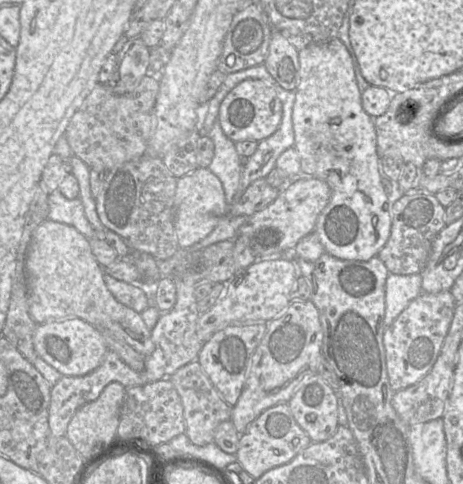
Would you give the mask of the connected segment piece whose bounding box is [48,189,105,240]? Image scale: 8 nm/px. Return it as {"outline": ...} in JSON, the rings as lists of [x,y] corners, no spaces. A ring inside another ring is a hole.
{"outline":[[[57,189],[49,194],[48,220],[70,225],[77,229],[87,239],[101,239],[105,237],[104,231],[95,230],[85,216],[81,200],[67,199]]]}

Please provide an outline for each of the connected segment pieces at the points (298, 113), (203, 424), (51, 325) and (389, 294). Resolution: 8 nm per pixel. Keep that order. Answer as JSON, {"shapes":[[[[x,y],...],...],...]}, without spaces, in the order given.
{"shapes":[[[[337,37],[324,43],[310,44],[299,51],[300,83],[295,91],[295,102],[292,111],[292,124],[295,136],[294,148],[300,156],[301,171],[313,178],[325,181],[331,189],[328,204],[319,214],[314,232],[323,245],[325,252],[341,260],[368,261],[378,255],[389,239],[391,232],[391,210],[393,203],[389,200],[383,187],[379,173],[381,159],[377,153],[377,137],[374,119],[362,107],[361,91],[359,89],[353,60],[343,42]]],[[[197,360],[182,366],[169,378],[181,399],[186,424],[185,434],[196,446],[212,443],[217,426],[230,420],[232,407],[222,398]]],[[[79,318],[38,324],[33,334],[33,345],[38,356],[62,376],[83,376],[94,371],[108,352],[100,330]]],[[[389,273],[385,285],[385,329],[422,293],[421,273],[398,275]]]]}

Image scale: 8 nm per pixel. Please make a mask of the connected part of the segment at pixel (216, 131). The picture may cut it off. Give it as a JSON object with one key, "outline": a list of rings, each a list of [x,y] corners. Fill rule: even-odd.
{"outline":[[[218,120],[207,137],[214,144],[214,156],[208,169],[221,181],[225,199],[231,205],[238,189],[244,159],[237,153],[235,142],[224,134]]]}

